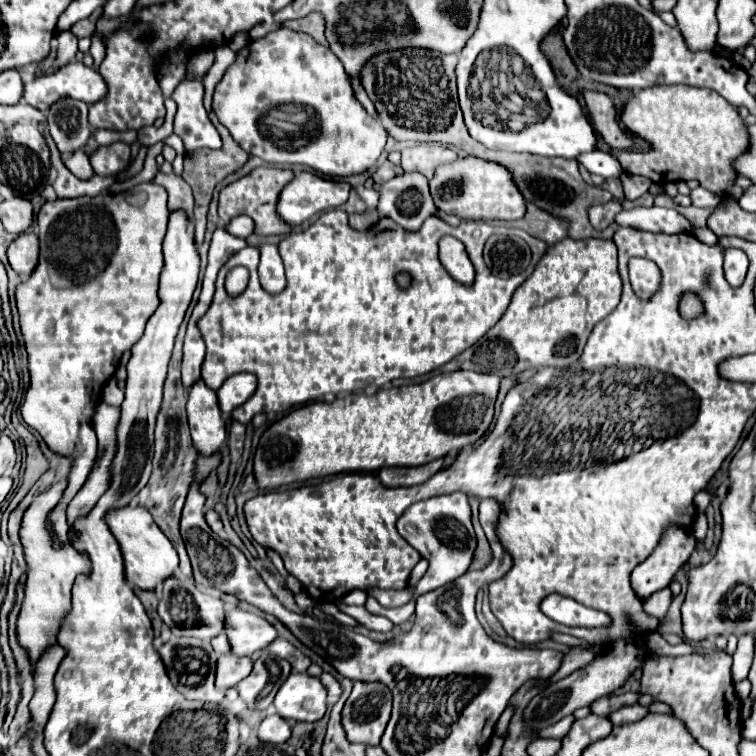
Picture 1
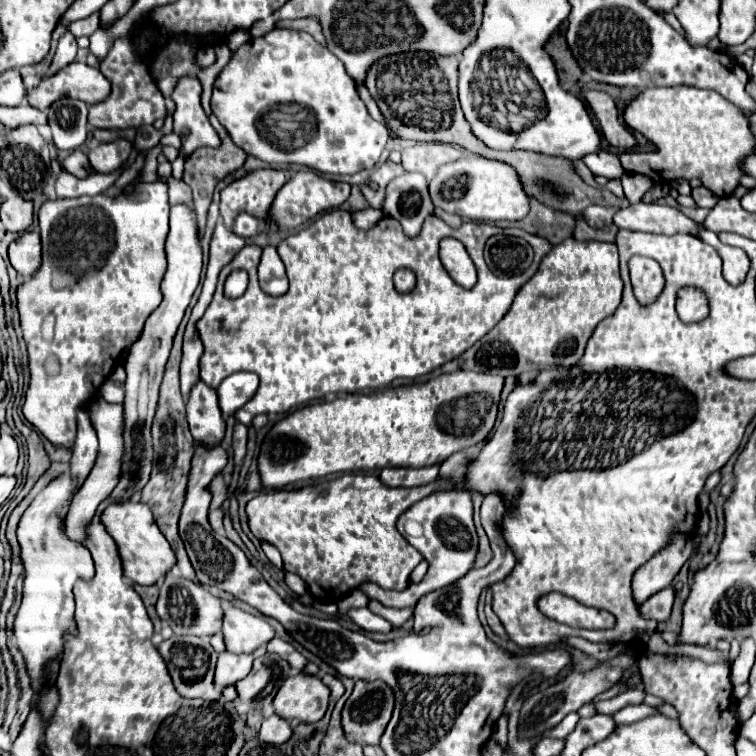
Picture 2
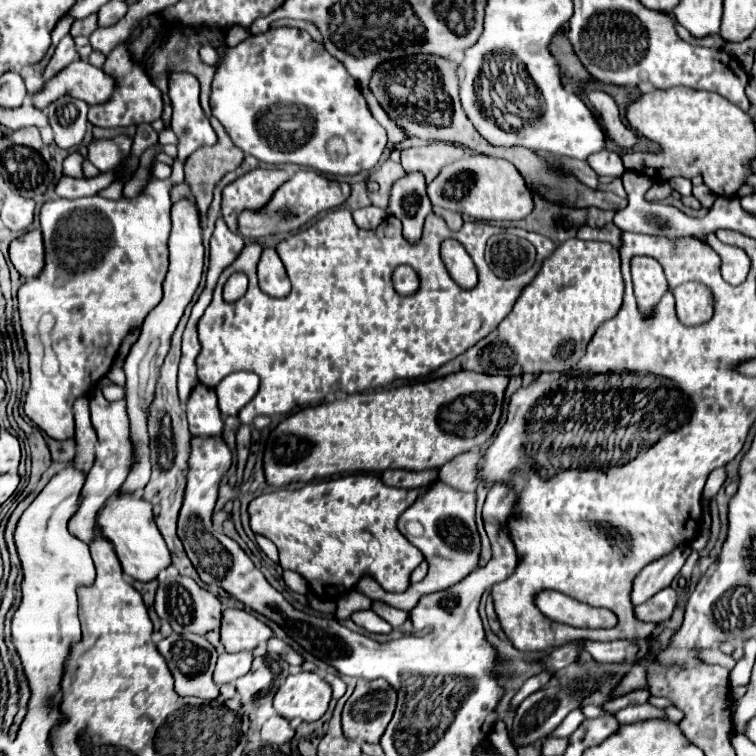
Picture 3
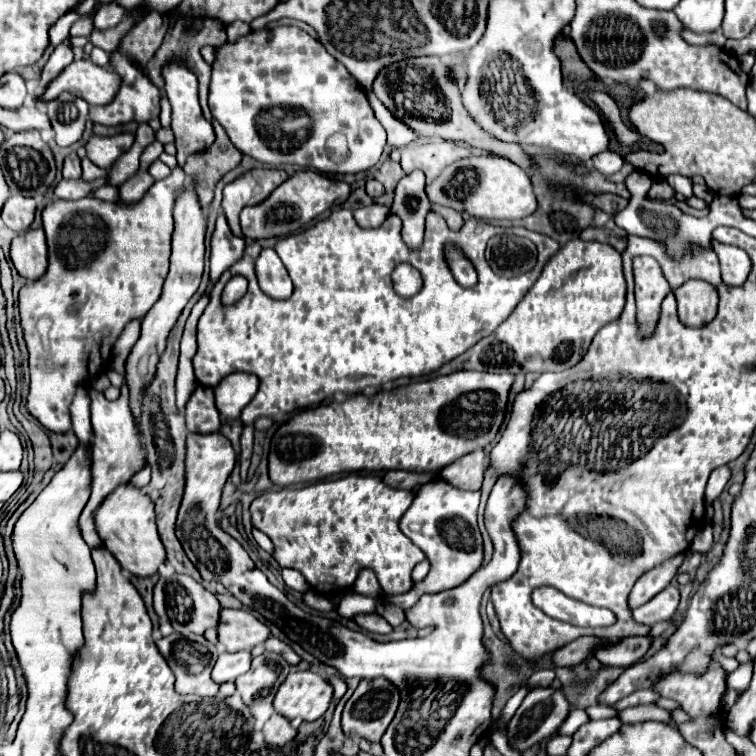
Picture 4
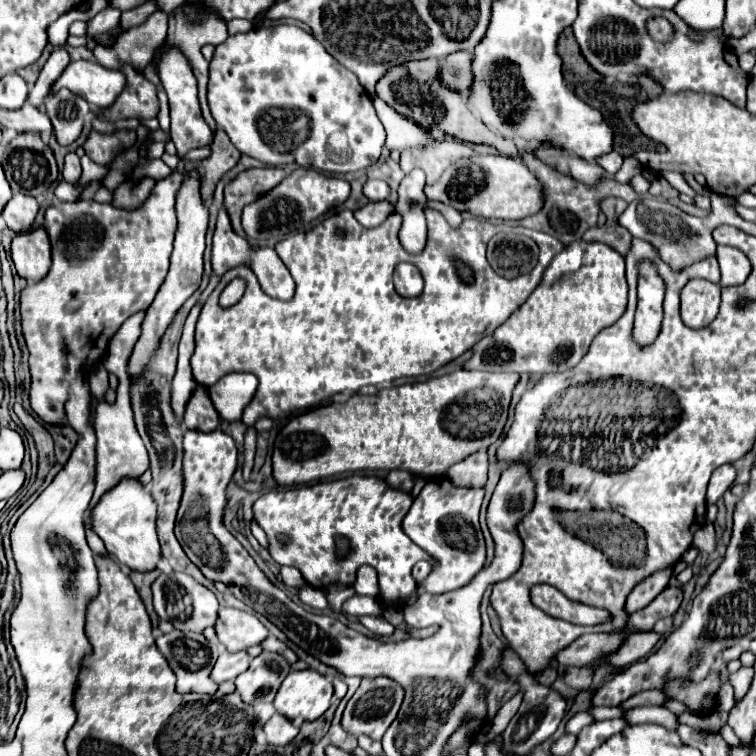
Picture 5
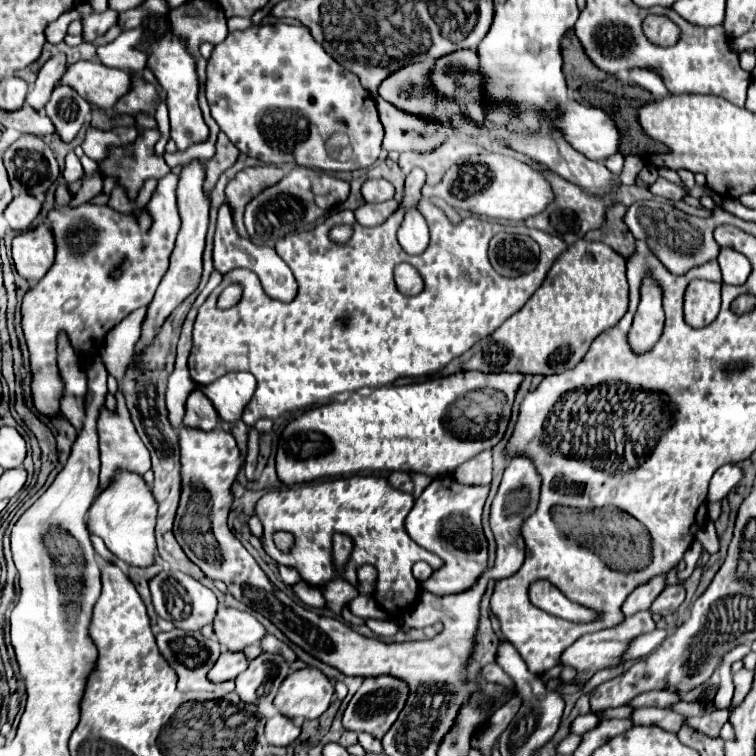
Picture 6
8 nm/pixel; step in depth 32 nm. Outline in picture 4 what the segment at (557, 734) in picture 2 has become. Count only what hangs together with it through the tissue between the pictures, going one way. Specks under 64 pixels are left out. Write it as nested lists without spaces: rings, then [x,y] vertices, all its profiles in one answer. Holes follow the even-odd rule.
[[[574,708],[574,710],[568,714],[568,718],[562,722],[562,726],[558,728],[558,734],[560,734],[560,736],[572,736],[584,722],[588,722],[586,712],[580,710],[580,708]]]

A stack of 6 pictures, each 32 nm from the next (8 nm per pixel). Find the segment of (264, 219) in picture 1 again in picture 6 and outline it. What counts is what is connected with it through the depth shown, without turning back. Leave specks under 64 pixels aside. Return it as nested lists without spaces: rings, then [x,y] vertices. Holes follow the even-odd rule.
[[[256,166],[256,168],[244,168],[242,172],[236,174],[234,180],[228,182],[226,202],[232,210],[232,220],[241,237],[249,238],[243,227],[242,210],[244,206],[268,186],[278,184],[282,178],[284,178],[284,170],[278,166]]]

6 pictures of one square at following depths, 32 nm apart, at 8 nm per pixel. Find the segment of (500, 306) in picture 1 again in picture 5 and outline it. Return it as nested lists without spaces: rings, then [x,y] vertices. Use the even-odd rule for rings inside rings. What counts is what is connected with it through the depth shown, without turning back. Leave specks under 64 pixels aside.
[[[426,208],[426,220],[428,248],[424,248],[420,254],[410,254],[400,244],[398,214],[390,214],[386,222],[376,228],[362,228],[350,210],[338,210],[324,222],[316,224],[312,230],[286,236],[276,244],[276,250],[296,282],[296,294],[290,302],[274,300],[262,294],[262,288],[252,268],[244,264],[230,268],[220,278],[214,292],[208,296],[196,324],[196,350],[192,356],[194,380],[202,386],[212,386],[230,372],[252,372],[260,380],[260,384],[256,396],[252,398],[252,406],[244,408],[242,414],[242,422],[246,426],[252,426],[260,416],[276,418],[282,412],[306,408],[308,404],[316,404],[336,392],[356,392],[364,386],[376,386],[396,380],[400,376],[420,376],[436,372],[450,360],[470,350],[478,340],[492,334],[530,296],[530,292],[536,288],[536,282],[540,282],[544,268],[564,248],[556,238],[544,232],[530,230],[530,238],[540,248],[536,268],[530,274],[522,274],[514,280],[504,280],[490,268],[486,260],[486,240],[500,232],[502,226],[490,224],[483,218],[470,217],[460,224],[460,228],[454,230],[448,226],[444,216],[432,208]],[[454,258],[466,262],[474,270],[476,280],[472,286],[460,284],[454,270]],[[400,262],[410,262],[420,270],[424,278],[422,294],[414,298],[402,298],[400,294],[396,294],[392,284],[392,272],[394,266]],[[236,276],[246,280],[246,294],[238,304],[222,308],[218,304],[218,296]]]

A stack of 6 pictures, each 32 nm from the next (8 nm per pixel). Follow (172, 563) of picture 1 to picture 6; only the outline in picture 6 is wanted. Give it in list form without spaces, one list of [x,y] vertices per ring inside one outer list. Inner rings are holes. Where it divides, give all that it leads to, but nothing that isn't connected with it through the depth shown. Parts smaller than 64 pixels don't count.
[[[124,472],[112,488],[106,488],[92,504],[88,510],[88,530],[96,536],[100,536],[106,544],[106,548],[122,562],[128,566],[138,566],[138,568],[148,568],[156,562],[156,500],[152,492],[148,490],[146,482],[138,474]]]

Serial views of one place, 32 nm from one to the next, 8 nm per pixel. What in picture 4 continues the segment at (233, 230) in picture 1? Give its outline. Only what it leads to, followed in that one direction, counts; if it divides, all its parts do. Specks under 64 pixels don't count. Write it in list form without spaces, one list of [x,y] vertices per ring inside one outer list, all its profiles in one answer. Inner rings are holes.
[[[298,170],[284,184],[280,184],[280,188],[276,188],[276,192],[272,192],[272,196],[264,204],[258,204],[258,208],[242,210],[240,214],[242,234],[244,238],[250,240],[266,240],[266,238],[296,232],[302,226],[306,226],[310,220],[314,220],[318,214],[344,204],[348,196],[350,196],[350,184],[328,178],[314,170]]]

